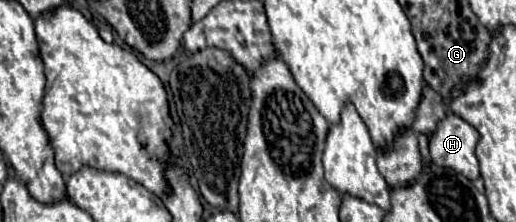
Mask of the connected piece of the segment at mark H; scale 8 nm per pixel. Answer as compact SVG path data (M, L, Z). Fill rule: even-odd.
M448 114L444 120L438 122L436 130L430 134L430 156L432 162L438 166L452 168L464 174L468 180L476 180L478 160L474 154L476 142L480 134L462 118Z

